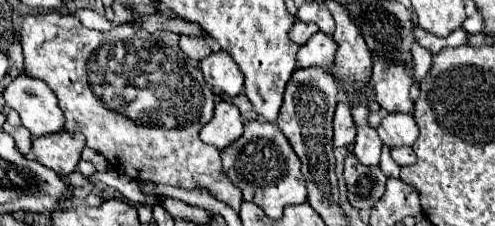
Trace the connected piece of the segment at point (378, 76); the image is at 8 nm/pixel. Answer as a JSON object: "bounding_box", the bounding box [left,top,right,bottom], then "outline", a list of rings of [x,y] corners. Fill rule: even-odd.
{"bounding_box":[371,59,413,113],"outline":[[[383,59],[373,61],[373,75],[371,85],[375,89],[377,103],[389,113],[411,113],[413,101],[409,97],[411,75],[405,67],[397,63],[383,63]]]}

